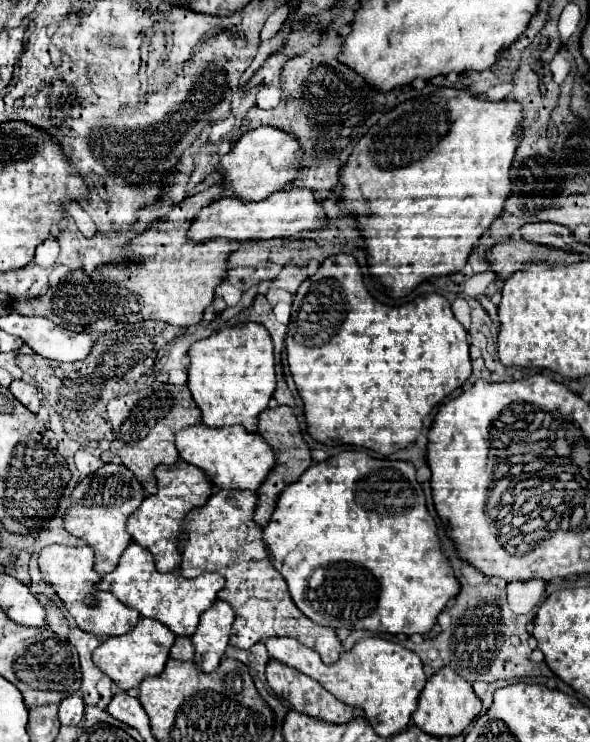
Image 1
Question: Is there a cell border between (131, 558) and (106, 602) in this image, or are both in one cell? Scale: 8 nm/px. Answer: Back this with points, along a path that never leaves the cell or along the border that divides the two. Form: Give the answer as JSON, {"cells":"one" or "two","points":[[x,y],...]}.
{"cells":"two","points":[[103,576],[102,580],[97,584],[97,588],[113,593],[124,605],[135,609],[141,616]]}

